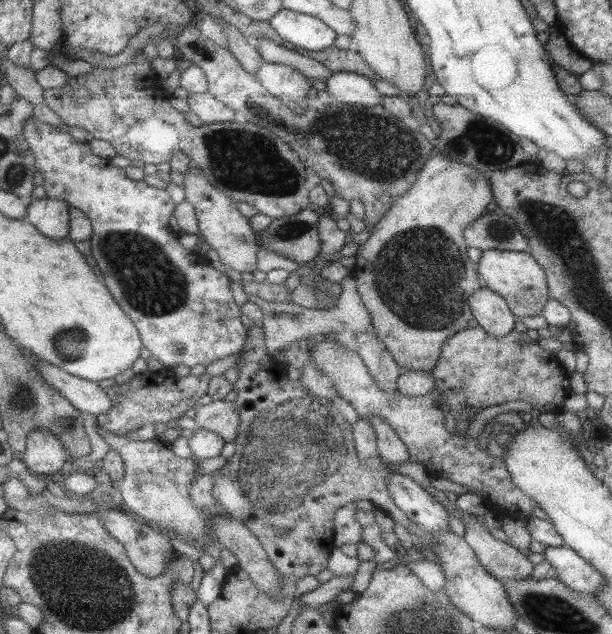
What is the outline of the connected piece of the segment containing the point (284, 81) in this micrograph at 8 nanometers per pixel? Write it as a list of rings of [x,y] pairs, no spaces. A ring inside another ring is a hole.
[[[262,62],[253,76],[272,96],[291,106],[306,98],[306,92],[310,90],[308,78],[282,64]]]

